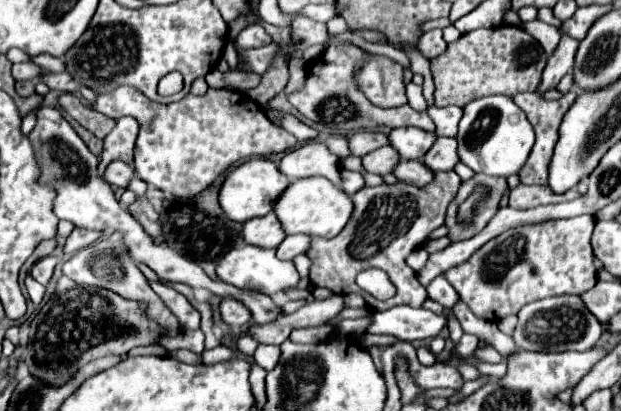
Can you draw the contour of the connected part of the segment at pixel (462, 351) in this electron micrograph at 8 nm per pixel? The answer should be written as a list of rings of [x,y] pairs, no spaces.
[[[464,334],[460,338],[460,342],[454,346],[454,352],[460,354],[462,358],[470,358],[470,356],[474,356],[476,346],[478,346],[478,338],[472,336],[472,334]]]

